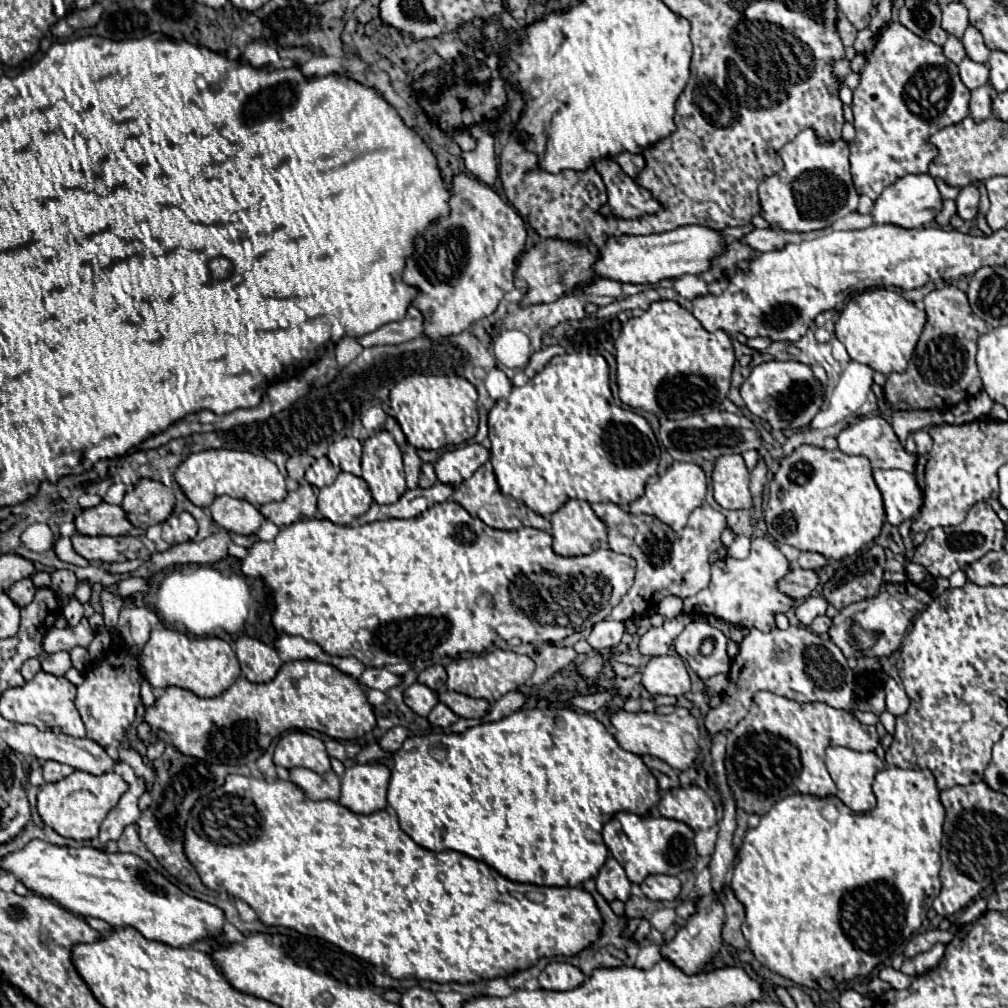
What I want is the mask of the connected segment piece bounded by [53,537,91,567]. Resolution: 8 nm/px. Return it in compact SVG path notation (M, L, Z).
M67 537L57 539L53 549L55 549L55 555L57 555L61 561L65 561L65 563L73 563L73 565L79 565L79 567L89 567L89 565L91 565L87 559L83 559L81 555L75 553L75 549L71 547L71 539L67 539Z

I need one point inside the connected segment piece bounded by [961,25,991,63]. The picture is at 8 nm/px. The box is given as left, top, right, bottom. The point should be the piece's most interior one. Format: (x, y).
(972, 41)

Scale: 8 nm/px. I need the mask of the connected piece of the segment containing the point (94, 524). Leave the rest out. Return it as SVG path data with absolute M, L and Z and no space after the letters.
M101 503L93 509L83 509L75 517L75 527L81 535L127 535L133 527L119 505Z

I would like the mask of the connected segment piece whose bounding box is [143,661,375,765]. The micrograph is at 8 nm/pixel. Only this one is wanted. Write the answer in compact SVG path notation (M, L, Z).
M289 661L279 669L277 677L269 683L251 683L245 677L239 677L225 693L211 699L197 697L195 693L179 687L167 687L165 693L157 697L151 707L145 709L143 719L145 723L149 723L151 729L167 733L171 737L173 747L179 753L191 755L209 763L221 763L221 765L255 763L267 751L271 741L289 729L301 729L301 731L313 729L333 739L351 741L375 727L373 709L367 703L365 691L357 683L357 679L351 679L349 675L335 669L333 665L319 663L319 661Z

